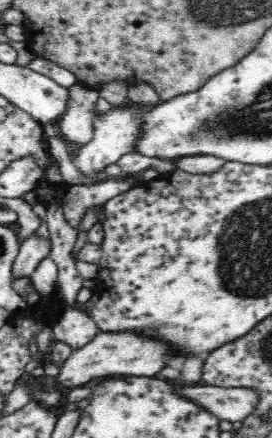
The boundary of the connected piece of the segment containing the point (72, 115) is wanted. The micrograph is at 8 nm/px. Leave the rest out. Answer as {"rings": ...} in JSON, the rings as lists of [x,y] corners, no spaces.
{"rings":[[[76,103],[69,106],[57,120],[60,136],[69,143],[87,146],[93,140],[93,121],[91,120],[93,120],[93,112],[89,105]]]}

